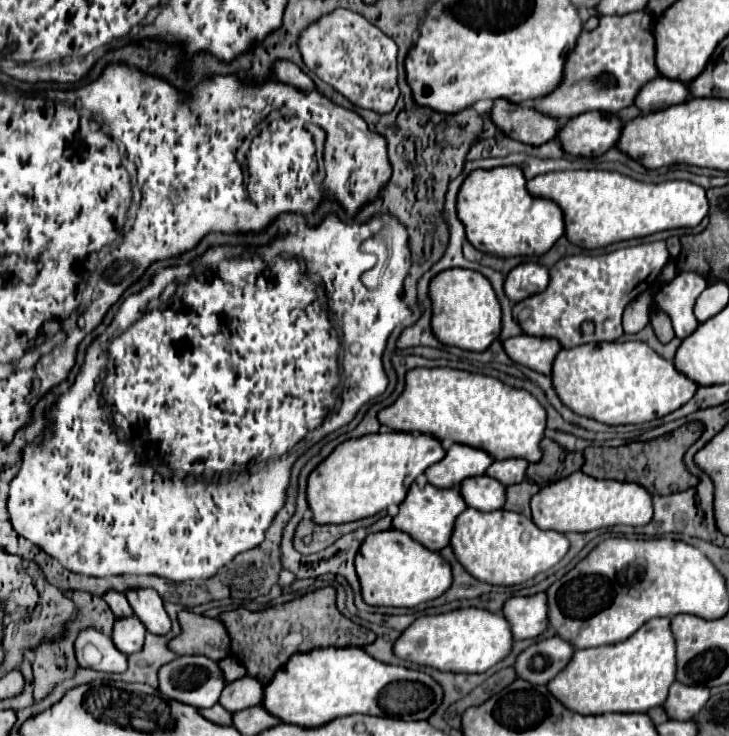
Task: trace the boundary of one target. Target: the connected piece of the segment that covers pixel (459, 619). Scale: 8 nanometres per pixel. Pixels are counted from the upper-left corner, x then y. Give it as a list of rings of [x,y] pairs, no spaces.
[[[459,608],[437,616],[421,616],[409,628],[401,632],[401,636],[393,644],[393,652],[397,658],[429,666],[441,672],[463,672],[475,674],[485,672],[499,660],[503,660],[511,650],[511,630],[507,620],[501,614],[491,614],[479,608]]]

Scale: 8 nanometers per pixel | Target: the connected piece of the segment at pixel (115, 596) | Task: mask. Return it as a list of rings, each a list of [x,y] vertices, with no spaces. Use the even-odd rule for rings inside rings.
[[[107,590],[107,592],[103,594],[103,600],[109,604],[111,612],[113,612],[117,618],[121,618],[121,616],[133,616],[131,606],[127,604],[125,594],[121,594],[121,592],[117,592],[117,590]]]

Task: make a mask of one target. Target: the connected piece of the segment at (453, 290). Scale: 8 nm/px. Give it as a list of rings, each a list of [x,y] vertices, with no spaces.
[[[463,268],[439,272],[429,284],[429,298],[433,310],[431,328],[441,344],[457,346],[461,350],[471,352],[483,352],[489,348],[493,340],[497,340],[501,308],[499,302],[495,300],[491,284],[485,280],[485,276],[479,276],[479,272]]]

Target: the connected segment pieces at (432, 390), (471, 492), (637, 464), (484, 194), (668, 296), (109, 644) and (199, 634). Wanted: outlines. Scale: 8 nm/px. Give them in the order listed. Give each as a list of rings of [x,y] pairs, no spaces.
[[[413,368],[405,374],[405,388],[399,394],[399,398],[391,406],[379,410],[377,420],[395,432],[429,434],[437,438],[443,448],[459,442],[487,452],[493,460],[525,458],[527,462],[537,462],[541,456],[539,442],[545,432],[547,414],[543,406],[529,392],[505,386],[495,378],[453,368]]]
[[[473,476],[461,482],[459,492],[469,508],[499,510],[503,506],[505,486],[489,476]]]
[[[679,428],[667,436],[653,438],[649,442],[631,442],[619,448],[585,448],[583,472],[593,478],[625,480],[641,484],[649,494],[673,494],[697,486],[697,478],[691,476],[683,466],[683,454],[691,446],[693,436],[685,434],[685,428]]]
[[[501,166],[491,170],[473,170],[461,184],[457,192],[457,216],[465,226],[467,240],[479,250],[487,254],[495,254],[499,258],[511,256],[543,256],[565,232],[563,212],[557,204],[545,198],[535,198],[525,188],[527,180],[517,166]]]
[[[681,274],[673,278],[671,284],[663,286],[655,296],[655,306],[659,310],[665,310],[671,316],[677,338],[683,340],[697,330],[699,322],[693,314],[693,304],[705,288],[707,288],[707,282],[703,280],[703,276]]]
[[[85,628],[85,630],[81,630],[77,634],[77,640],[75,640],[75,658],[77,658],[79,666],[101,670],[101,672],[123,672],[127,668],[127,656],[117,650],[117,646],[113,644],[111,636],[105,636],[97,628]]]
[[[181,610],[177,618],[181,634],[167,644],[175,654],[201,654],[211,660],[223,660],[229,656],[229,636],[219,620],[189,610]]]

